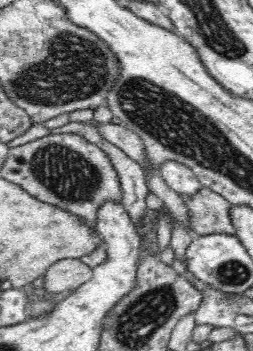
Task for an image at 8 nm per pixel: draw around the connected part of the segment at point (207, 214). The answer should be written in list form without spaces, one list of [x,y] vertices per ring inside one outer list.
[[[202,186],[201,189],[197,189],[197,193],[183,200],[183,204],[187,208],[190,231],[195,236],[211,233],[236,235],[229,216],[230,203],[222,195]]]

